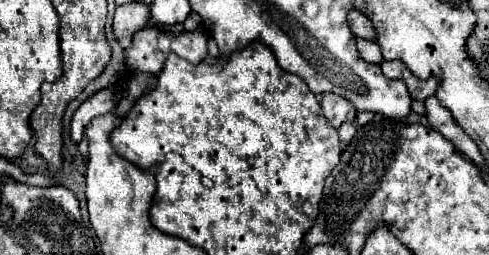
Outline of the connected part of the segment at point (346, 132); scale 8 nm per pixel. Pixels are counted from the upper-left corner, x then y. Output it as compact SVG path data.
M343 122L339 128L339 140L341 140L341 148L347 148L347 144L351 142L351 138L355 136L355 126L351 122Z

